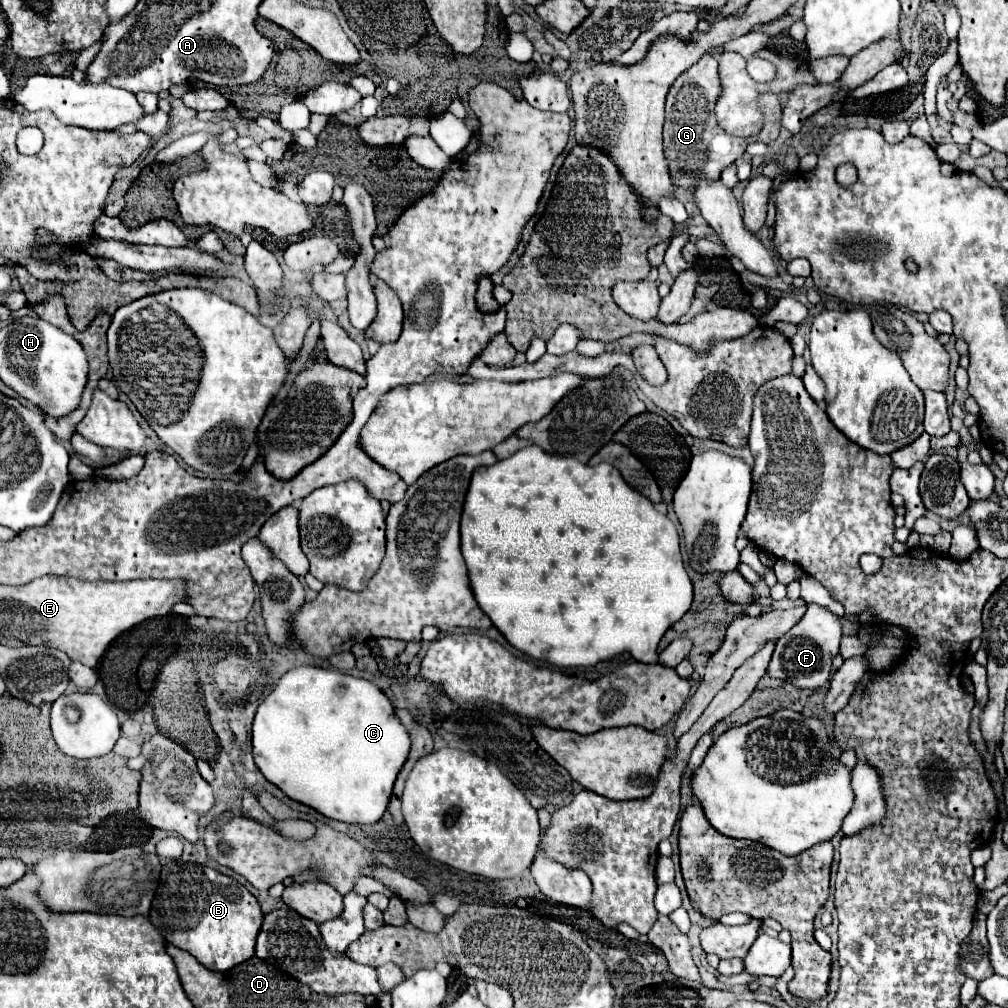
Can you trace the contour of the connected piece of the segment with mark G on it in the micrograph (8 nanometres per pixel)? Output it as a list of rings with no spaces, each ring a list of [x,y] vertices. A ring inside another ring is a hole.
[[[702,58],[690,70],[682,72],[670,86],[666,98],[666,124],[664,124],[664,154],[670,166],[670,178],[674,186],[682,190],[694,190],[702,180],[716,182],[726,166],[732,166],[752,142],[772,142],[780,132],[780,100],[774,94],[774,116],[766,116],[764,126],[758,134],[748,138],[738,138],[726,134],[714,116],[714,106],[722,94],[718,78],[718,60]]]

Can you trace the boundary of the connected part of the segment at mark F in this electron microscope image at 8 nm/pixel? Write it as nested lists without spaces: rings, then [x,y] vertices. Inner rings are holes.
[[[808,604],[804,618],[776,642],[776,648],[768,666],[770,676],[792,682],[798,688],[816,690],[820,686],[826,686],[828,680],[832,678],[832,658],[838,654],[838,644],[842,636],[844,636],[844,630],[842,630],[840,616],[836,616],[824,606]]]

